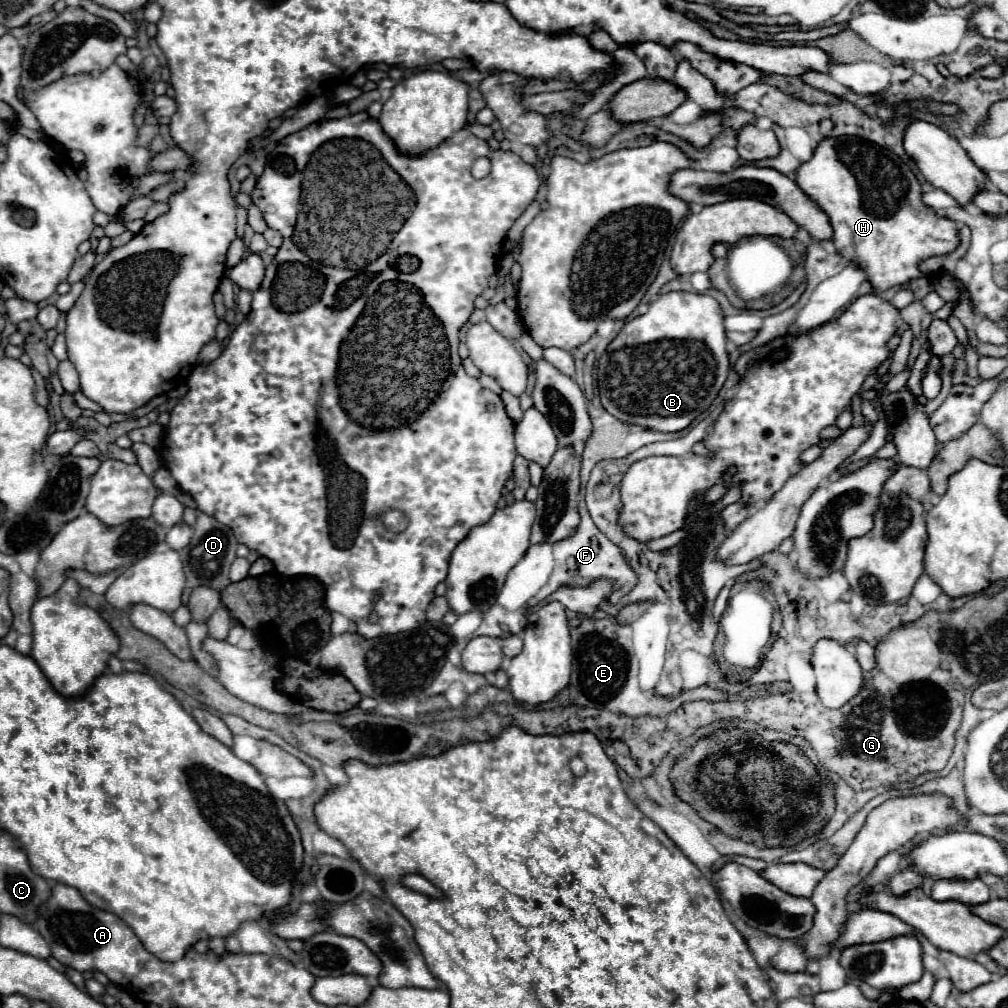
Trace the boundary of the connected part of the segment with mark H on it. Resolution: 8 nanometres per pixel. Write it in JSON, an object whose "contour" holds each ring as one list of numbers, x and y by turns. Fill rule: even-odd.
{"contour":[[862,137,822,139,812,159,796,169,796,183,830,217,836,251,866,269,868,281,874,285,876,293,884,293,890,287,898,287,910,279,924,277,918,269,918,263,922,259,946,255,960,243,958,223,938,217,922,203,922,189,910,167,902,163,900,157,896,157,890,149,870,143]]}

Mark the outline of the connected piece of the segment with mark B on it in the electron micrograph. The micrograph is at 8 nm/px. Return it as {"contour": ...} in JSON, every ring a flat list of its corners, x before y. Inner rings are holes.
{"contour":[[670,291,660,295,644,315,638,315,620,329,598,361,598,383,602,407,616,419,644,425,652,431,682,431,702,415,722,389,730,361,726,353,724,315,718,301,710,295]]}

